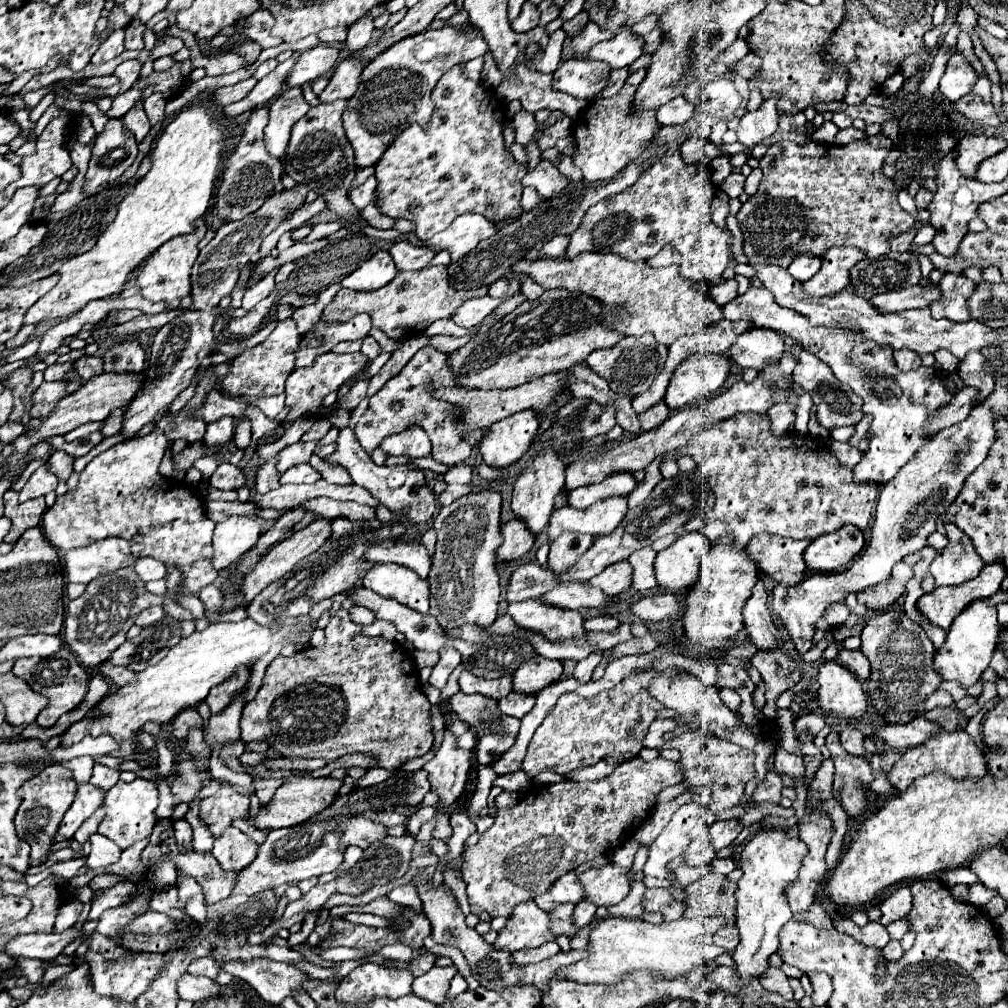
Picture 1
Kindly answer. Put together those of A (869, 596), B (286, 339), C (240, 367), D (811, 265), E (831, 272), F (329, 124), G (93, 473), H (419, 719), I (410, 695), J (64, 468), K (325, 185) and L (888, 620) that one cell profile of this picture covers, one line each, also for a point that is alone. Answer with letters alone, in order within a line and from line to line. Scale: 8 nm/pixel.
A
B C
D
E
F K
G
H I
J
L

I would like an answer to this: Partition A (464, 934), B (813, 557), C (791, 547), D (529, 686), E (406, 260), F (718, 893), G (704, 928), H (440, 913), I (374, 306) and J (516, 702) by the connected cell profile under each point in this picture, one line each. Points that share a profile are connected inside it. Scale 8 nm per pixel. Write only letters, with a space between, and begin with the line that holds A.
A H
B
C
D
E
F
G
I
J

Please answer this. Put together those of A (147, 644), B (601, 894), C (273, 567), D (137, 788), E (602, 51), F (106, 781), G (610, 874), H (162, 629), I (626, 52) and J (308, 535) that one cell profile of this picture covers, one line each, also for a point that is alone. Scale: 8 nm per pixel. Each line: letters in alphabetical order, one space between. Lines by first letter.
A H
B G
C J
D
E I
F

